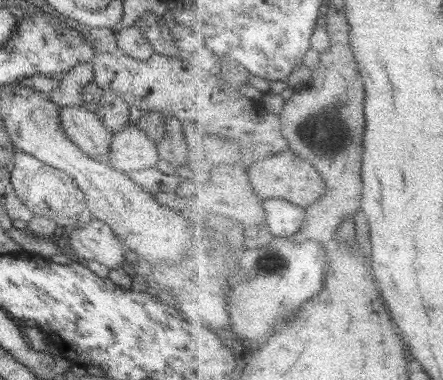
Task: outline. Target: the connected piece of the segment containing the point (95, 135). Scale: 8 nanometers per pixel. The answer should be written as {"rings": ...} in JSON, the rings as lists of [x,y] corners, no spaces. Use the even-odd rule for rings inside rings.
{"rings":[[[84,105],[60,107],[58,112],[68,138],[95,161],[110,165],[108,153],[114,132],[106,127],[98,114],[88,111]]]}

